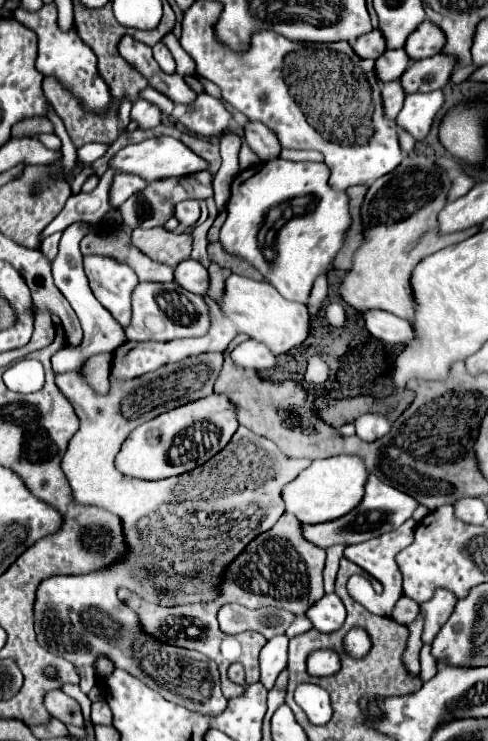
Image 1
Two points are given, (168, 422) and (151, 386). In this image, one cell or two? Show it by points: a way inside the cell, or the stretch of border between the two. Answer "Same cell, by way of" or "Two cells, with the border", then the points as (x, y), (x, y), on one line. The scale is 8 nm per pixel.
Two cells, with the border (214, 392), (209, 397), (181, 405), (181, 407), (167, 411), (151, 419), (151, 421), (139, 425), (123, 441), (121, 450)

